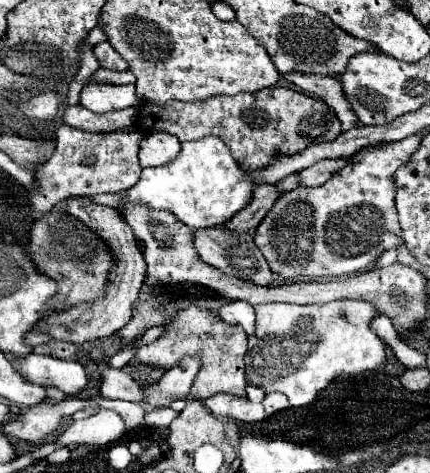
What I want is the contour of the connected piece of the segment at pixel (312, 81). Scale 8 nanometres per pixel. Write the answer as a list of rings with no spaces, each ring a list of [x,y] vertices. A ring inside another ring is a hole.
[[[287,73],[285,79],[293,85],[297,85],[299,89],[307,91],[309,95],[321,97],[339,117],[341,121],[341,129],[349,131],[357,125],[357,117],[351,109],[351,105],[347,103],[347,99],[343,99],[343,91],[341,91],[341,83],[335,77],[327,77],[327,75],[303,75],[303,73]]]

